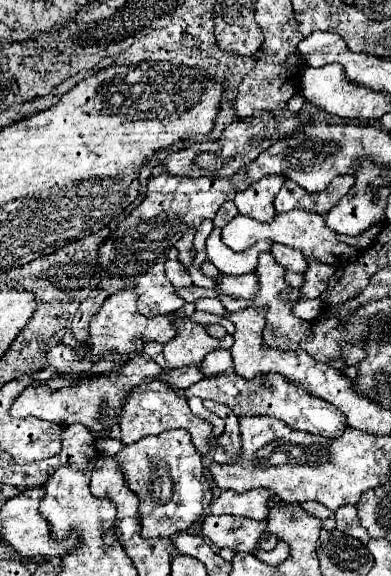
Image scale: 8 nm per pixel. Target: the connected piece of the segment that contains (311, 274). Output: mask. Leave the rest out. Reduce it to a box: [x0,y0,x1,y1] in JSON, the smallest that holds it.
[297,261,335,299]

